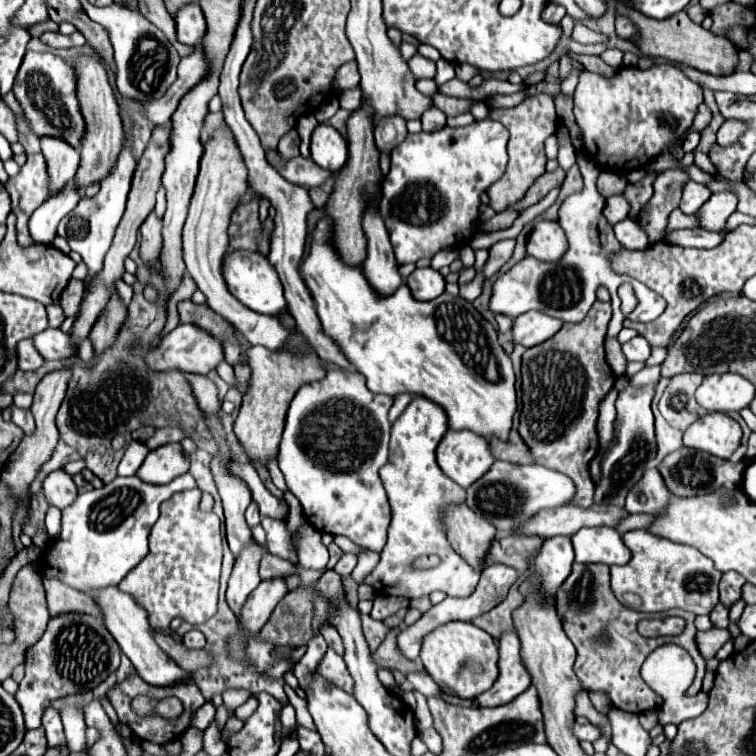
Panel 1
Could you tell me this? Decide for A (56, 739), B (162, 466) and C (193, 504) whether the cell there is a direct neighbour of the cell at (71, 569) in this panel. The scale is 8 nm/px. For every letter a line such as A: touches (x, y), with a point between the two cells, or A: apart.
A: apart
B: touches (159, 484)
C: touches (150, 530)

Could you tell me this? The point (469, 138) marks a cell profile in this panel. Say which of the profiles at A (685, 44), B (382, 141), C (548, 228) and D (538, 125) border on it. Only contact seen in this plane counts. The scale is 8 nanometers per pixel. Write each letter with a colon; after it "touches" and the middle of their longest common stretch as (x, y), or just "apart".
A: apart
B: touches (398, 144)
C: apart
D: touches (506, 149)

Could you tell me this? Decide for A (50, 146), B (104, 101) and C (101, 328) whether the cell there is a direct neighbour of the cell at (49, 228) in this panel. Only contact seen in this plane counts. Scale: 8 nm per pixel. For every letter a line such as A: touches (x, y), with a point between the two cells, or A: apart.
A: touches (62, 190)
B: touches (77, 189)
C: apart

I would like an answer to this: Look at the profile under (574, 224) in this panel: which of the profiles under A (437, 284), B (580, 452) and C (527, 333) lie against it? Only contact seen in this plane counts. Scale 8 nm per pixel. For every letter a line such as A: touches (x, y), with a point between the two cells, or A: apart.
A: apart
B: touches (583, 317)
C: touches (541, 312)

